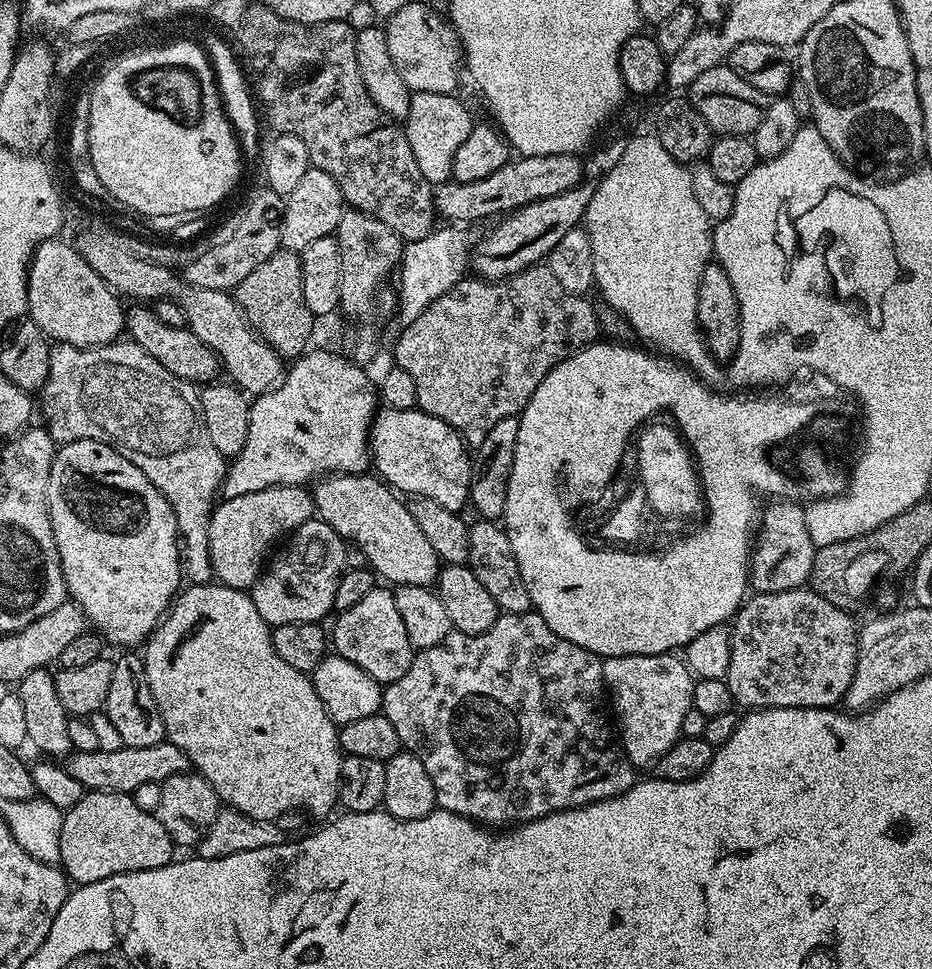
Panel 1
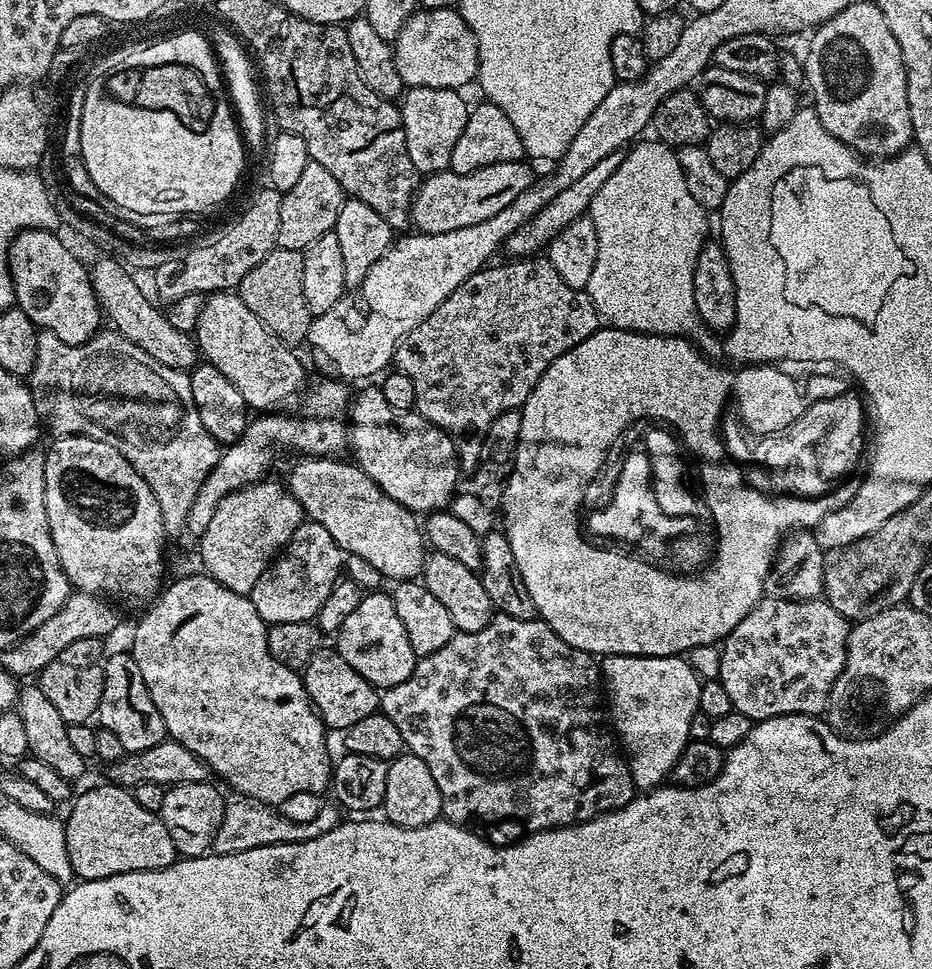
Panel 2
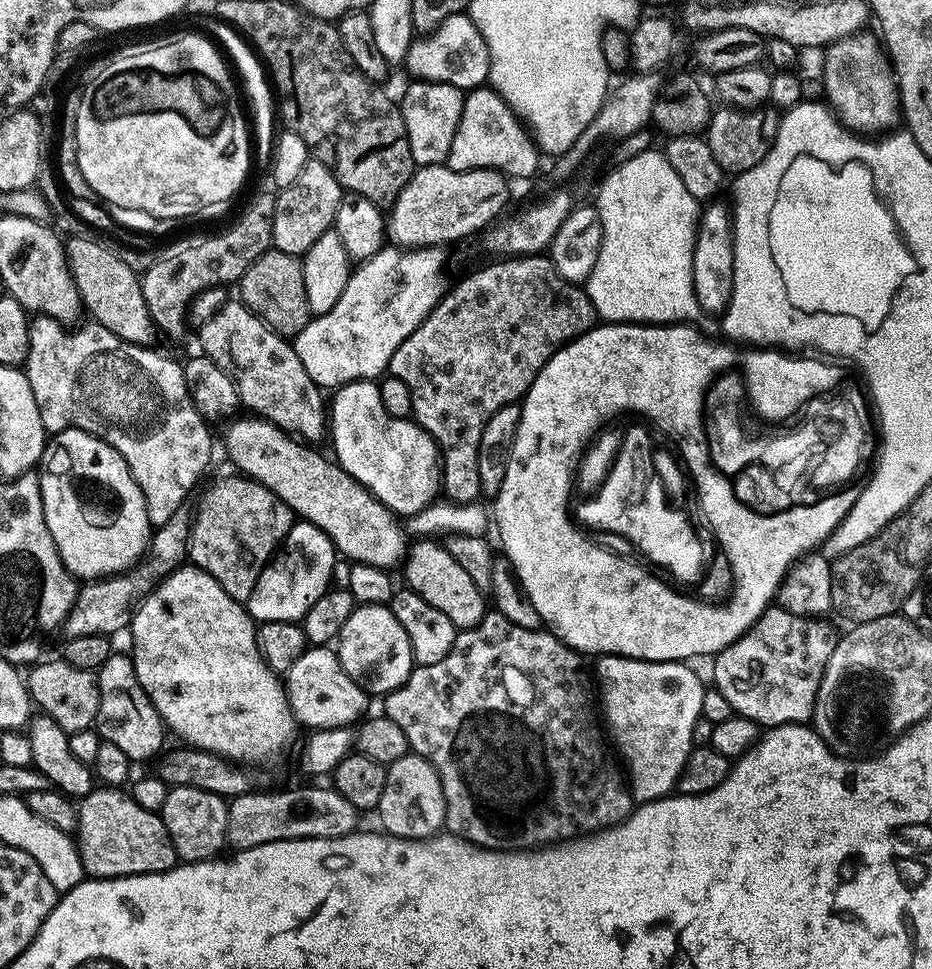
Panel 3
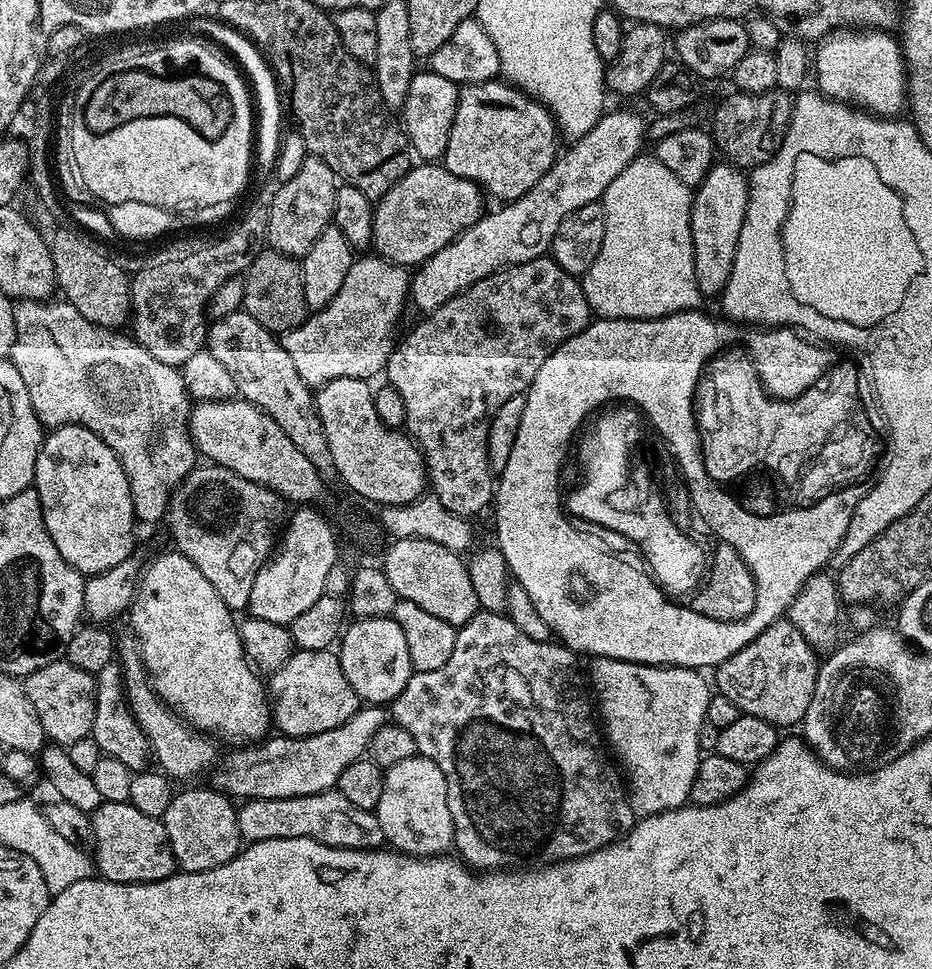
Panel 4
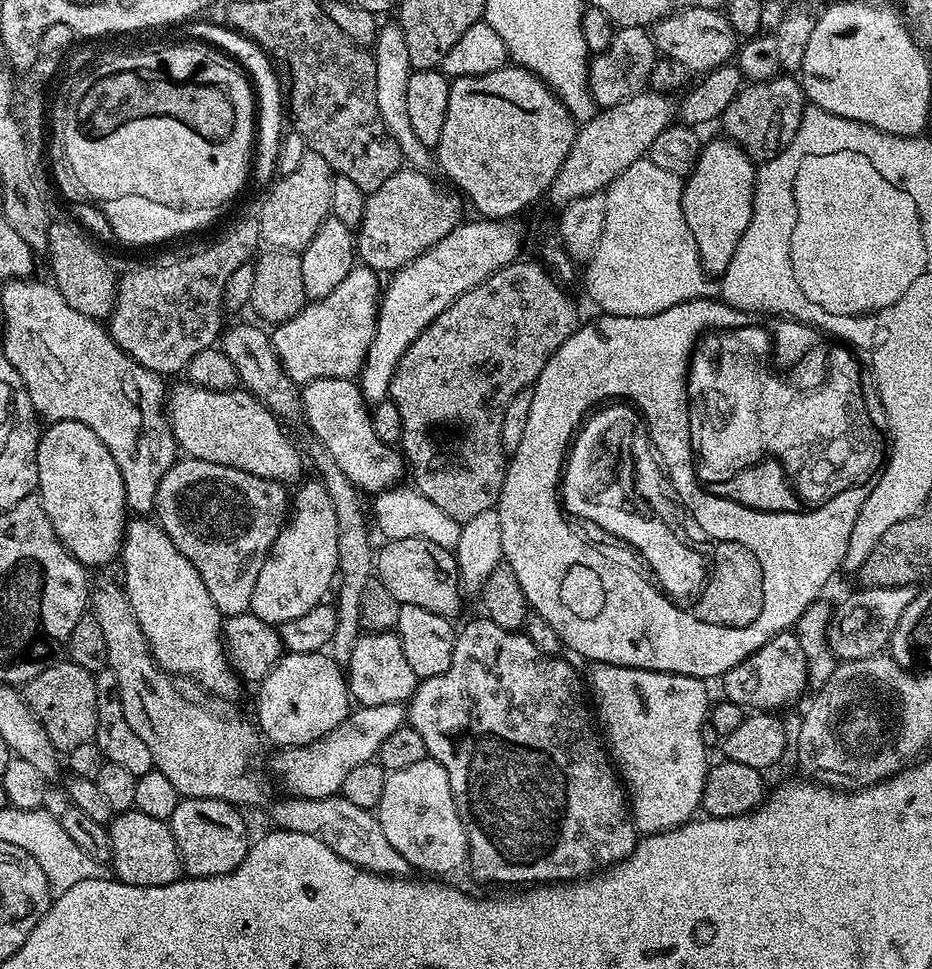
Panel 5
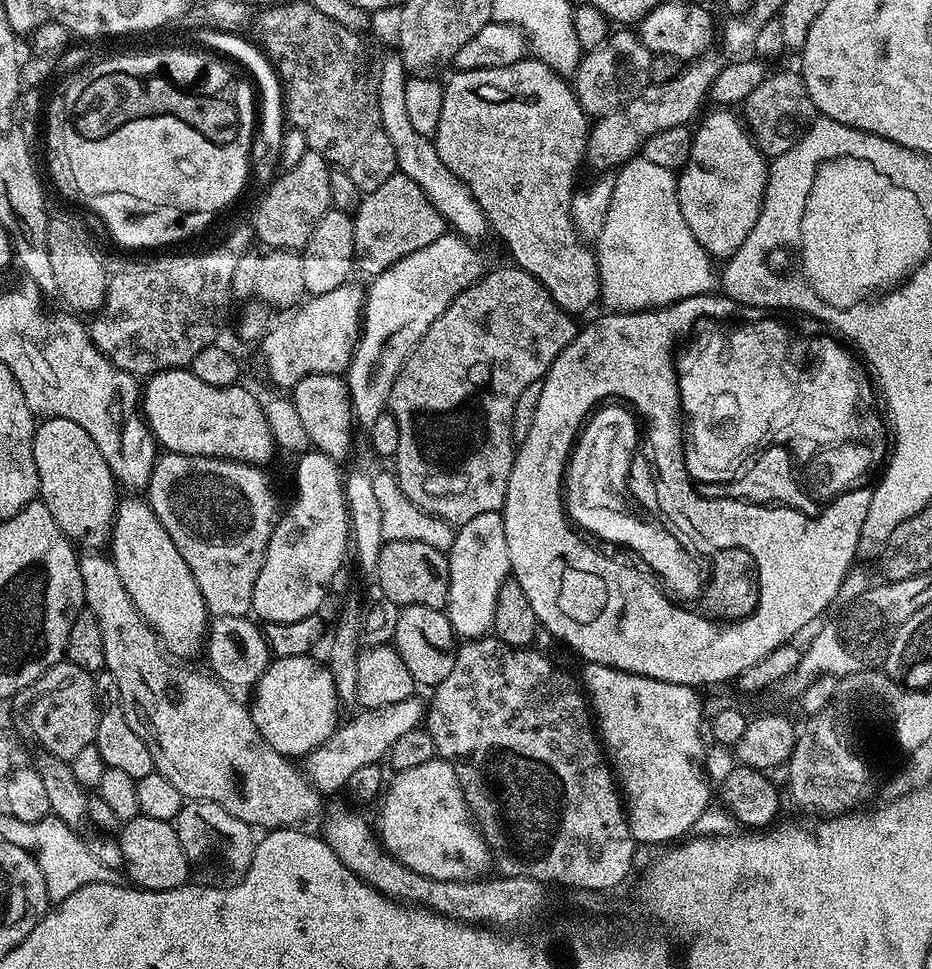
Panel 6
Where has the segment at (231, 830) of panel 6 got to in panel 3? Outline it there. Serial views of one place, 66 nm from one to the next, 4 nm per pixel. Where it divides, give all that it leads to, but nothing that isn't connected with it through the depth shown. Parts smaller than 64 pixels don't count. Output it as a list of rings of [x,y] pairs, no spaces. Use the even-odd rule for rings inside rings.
[[[172,786],[169,787],[168,793],[166,794],[166,802],[160,807],[158,814],[164,820],[164,825],[172,839],[174,850],[181,861],[190,864],[197,864],[199,860],[211,860],[219,857],[221,853],[225,851],[223,848],[226,848],[226,845],[228,844],[228,800],[225,799],[225,797],[219,796],[218,794],[210,794],[210,790],[202,790],[201,788],[195,788],[194,786]]]

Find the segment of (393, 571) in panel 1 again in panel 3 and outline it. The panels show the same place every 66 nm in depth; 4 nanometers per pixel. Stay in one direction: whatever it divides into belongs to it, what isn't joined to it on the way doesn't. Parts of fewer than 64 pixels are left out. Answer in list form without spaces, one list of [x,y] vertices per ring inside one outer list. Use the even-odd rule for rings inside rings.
[[[233,419],[227,425],[229,428],[224,432],[224,448],[228,451],[229,458],[241,468],[237,469],[247,479],[257,480],[282,502],[286,502],[286,506],[299,519],[309,520],[314,526],[318,526],[318,530],[322,530],[330,537],[341,557],[349,556],[349,561],[366,563],[385,570],[392,570],[395,564],[397,567],[403,561],[408,555],[410,536],[401,517],[390,511],[382,502],[378,502],[378,498],[374,498],[374,494],[370,494],[370,490],[363,488],[350,474],[346,474],[346,470],[342,470],[335,459],[328,457],[327,460],[322,453],[312,449],[315,447],[301,442],[297,437],[284,432],[266,419],[240,419]]]

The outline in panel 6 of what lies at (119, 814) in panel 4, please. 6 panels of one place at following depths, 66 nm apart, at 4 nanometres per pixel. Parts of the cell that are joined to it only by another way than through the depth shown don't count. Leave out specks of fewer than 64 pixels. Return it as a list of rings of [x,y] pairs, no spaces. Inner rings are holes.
[[[135,816],[121,827],[118,839],[122,846],[123,871],[135,887],[145,892],[165,892],[189,883],[190,865],[175,827],[169,821]]]

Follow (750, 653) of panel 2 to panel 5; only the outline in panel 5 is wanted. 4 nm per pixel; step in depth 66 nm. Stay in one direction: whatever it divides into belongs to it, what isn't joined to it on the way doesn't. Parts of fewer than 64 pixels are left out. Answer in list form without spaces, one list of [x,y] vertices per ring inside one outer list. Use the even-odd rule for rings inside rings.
[[[780,632],[738,666],[724,673],[721,682],[725,699],[748,710],[777,711],[792,703],[807,689],[807,660],[795,633]]]

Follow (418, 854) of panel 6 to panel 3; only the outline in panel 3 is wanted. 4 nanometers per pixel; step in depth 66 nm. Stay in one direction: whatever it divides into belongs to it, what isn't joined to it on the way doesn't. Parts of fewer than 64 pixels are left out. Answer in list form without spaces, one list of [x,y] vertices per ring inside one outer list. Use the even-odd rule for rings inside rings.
[[[415,754],[398,758],[398,762],[387,765],[387,769],[386,787],[382,790],[378,809],[379,827],[387,835],[403,840],[426,840],[437,835],[445,827],[446,818],[446,798],[442,794],[438,770],[434,770],[426,758]]]

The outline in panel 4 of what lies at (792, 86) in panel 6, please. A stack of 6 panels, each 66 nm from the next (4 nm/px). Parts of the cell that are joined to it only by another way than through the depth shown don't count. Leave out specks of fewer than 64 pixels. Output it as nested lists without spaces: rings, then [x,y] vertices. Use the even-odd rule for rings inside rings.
[[[736,90],[733,93],[717,106],[710,135],[717,153],[727,163],[741,170],[751,170],[765,164],[780,149],[790,122],[793,97],[783,90],[762,94]]]

